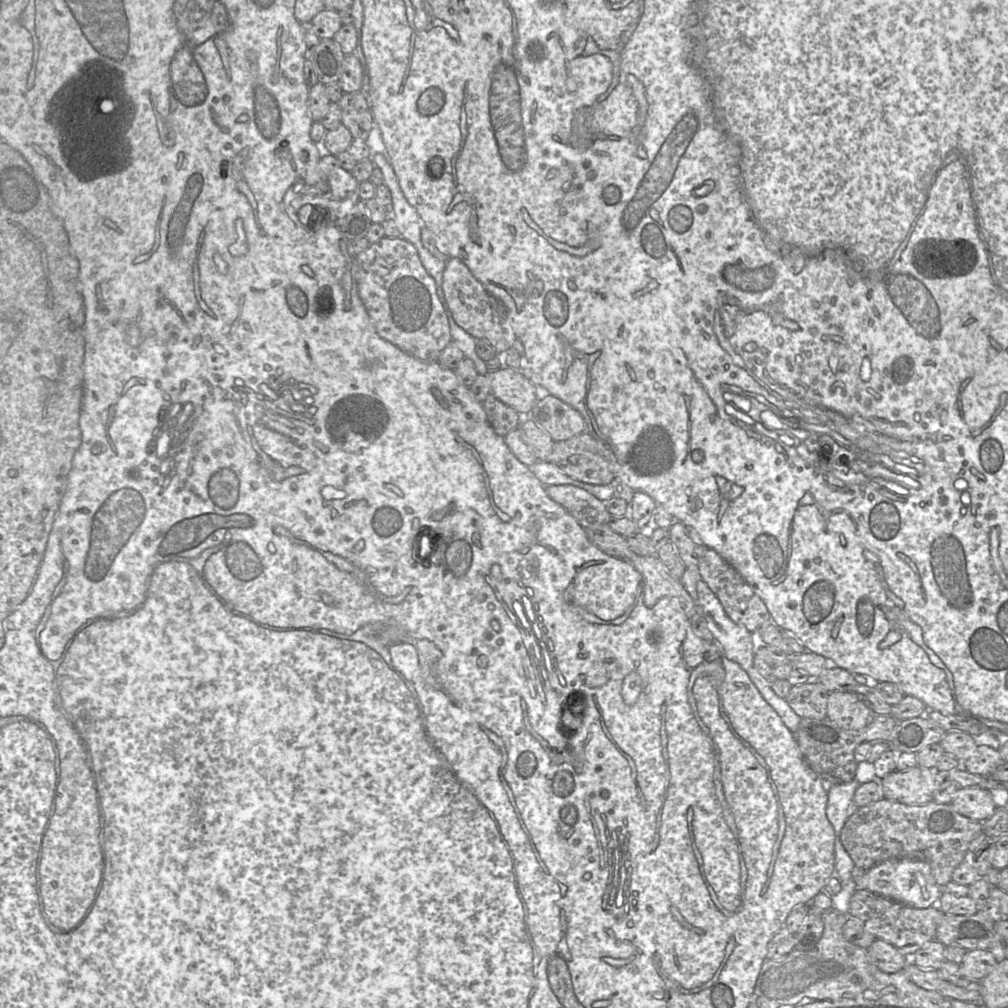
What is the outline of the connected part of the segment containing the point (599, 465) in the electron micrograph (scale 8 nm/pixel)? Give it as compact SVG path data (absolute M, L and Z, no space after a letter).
M590 431L554 442L549 462L588 484L607 485L614 478L610 449Z

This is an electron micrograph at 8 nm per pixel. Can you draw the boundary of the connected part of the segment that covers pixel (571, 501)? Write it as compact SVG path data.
M574 485L545 487L547 496L566 510L582 528L607 524L612 515L603 501Z

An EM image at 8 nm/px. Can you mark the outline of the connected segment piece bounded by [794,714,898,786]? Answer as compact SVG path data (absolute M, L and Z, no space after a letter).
M875 715L873 720L864 728L859 730L846 730L828 718L808 719L802 718L797 731L794 733L800 755L808 768L826 786L844 784L854 780L858 763L854 752L862 742L886 741L898 724L898 721L890 715Z

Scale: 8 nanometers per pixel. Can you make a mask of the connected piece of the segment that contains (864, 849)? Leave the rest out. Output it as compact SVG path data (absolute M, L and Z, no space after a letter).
M882 798L858 808L851 815L841 830L841 842L854 864L868 870L878 863L895 858L917 859L927 862L932 869L934 879L939 886L952 881L955 868L967 859L970 842L983 832L983 823L972 820L958 813L949 804L938 804L930 801L924 805L907 805Z

